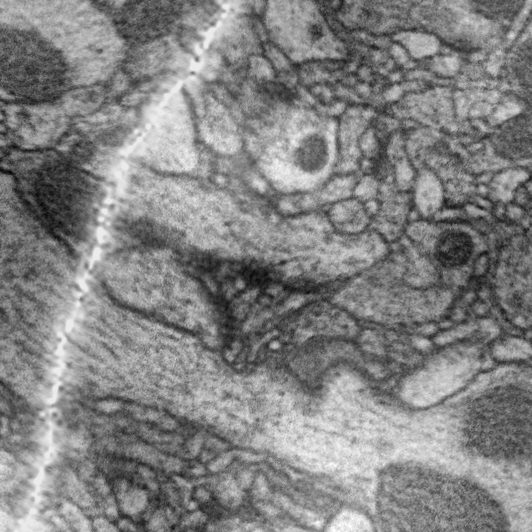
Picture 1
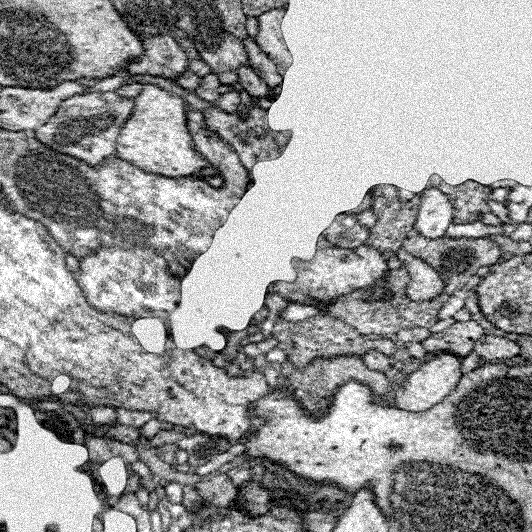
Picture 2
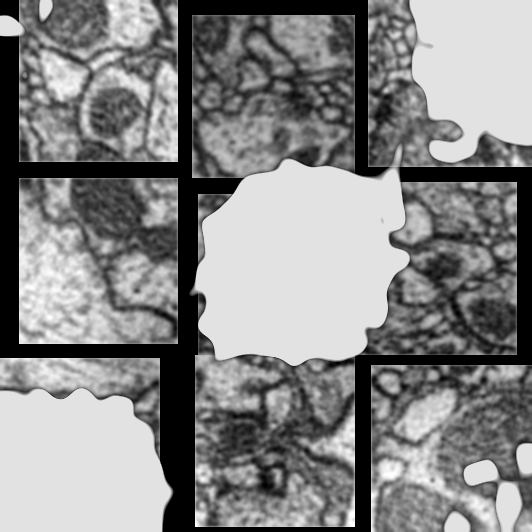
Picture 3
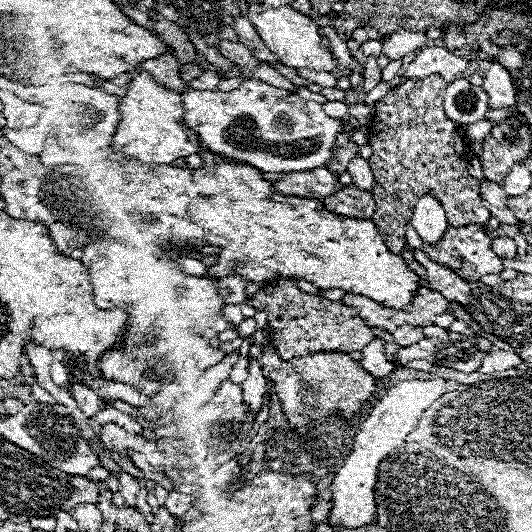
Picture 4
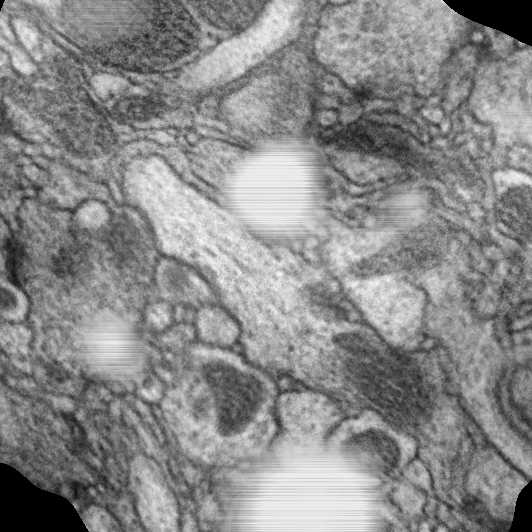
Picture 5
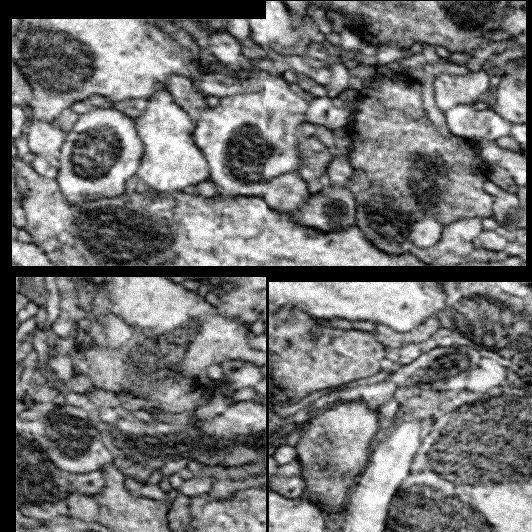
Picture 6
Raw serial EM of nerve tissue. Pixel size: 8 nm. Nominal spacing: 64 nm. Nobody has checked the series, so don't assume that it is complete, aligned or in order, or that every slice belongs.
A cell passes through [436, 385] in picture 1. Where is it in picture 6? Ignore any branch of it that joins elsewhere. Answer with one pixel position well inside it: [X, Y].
[365, 516]

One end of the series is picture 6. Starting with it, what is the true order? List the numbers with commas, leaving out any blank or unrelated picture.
6, 5, 4, 3, 2, 1

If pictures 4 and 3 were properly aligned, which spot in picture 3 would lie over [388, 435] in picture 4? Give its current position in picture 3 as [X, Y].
[395, 467]

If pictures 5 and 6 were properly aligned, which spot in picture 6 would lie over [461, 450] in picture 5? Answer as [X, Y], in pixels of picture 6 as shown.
[20, 212]

